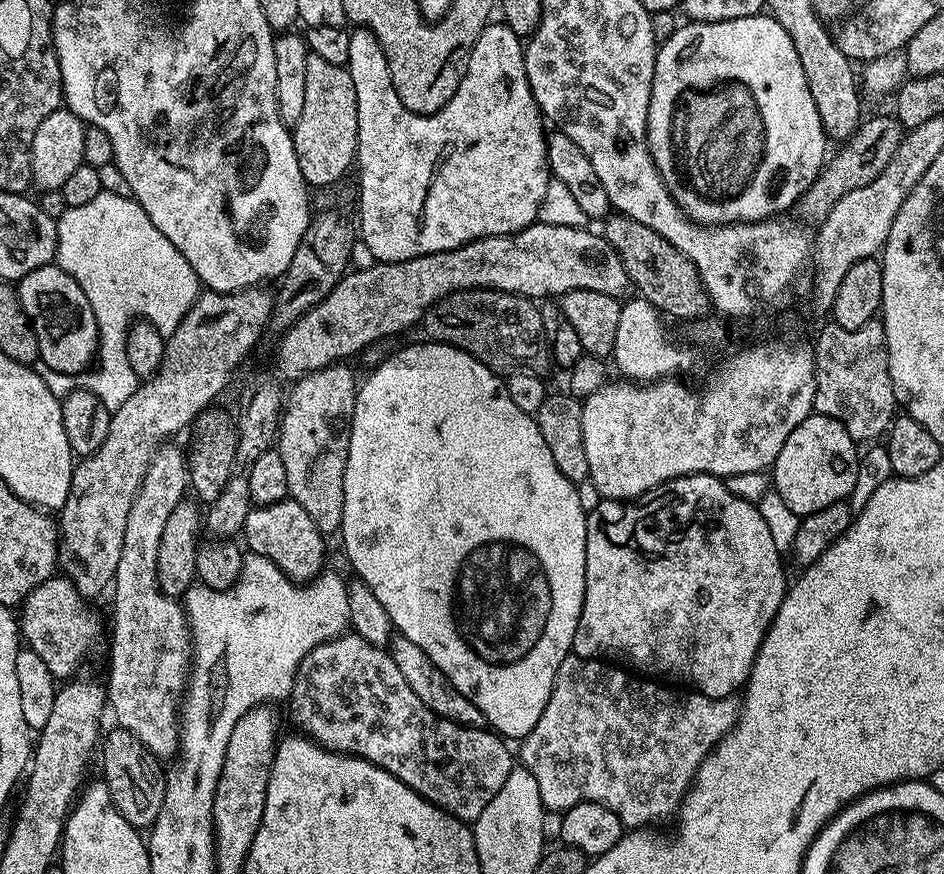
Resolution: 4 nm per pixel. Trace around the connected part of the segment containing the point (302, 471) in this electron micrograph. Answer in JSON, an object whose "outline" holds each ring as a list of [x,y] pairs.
{"outline":[[[344,362],[331,364],[295,381],[286,392],[278,429],[278,451],[286,465],[289,497],[310,514],[316,529],[325,534],[339,533],[342,522],[344,471],[358,387],[358,378],[348,366]]]}

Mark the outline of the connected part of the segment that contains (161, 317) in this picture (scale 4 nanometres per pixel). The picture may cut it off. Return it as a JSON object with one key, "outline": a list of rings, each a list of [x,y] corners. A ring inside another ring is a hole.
{"outline":[[[102,191],[91,202],[68,208],[66,214],[62,214],[62,218],[56,221],[55,263],[66,274],[70,274],[70,278],[74,278],[78,286],[82,286],[82,294],[86,294],[86,302],[90,302],[90,310],[94,310],[100,339],[94,367],[81,375],[85,376],[78,380],[78,384],[79,387],[93,392],[102,406],[109,410],[122,406],[122,402],[126,402],[126,398],[130,398],[134,391],[130,355],[130,329],[134,321],[139,318],[155,326],[161,336],[171,337],[202,291],[196,271],[190,266],[190,262],[186,262],[186,258],[182,258],[174,242],[170,242],[170,238],[166,238],[166,234],[162,234],[162,230],[158,230],[154,222],[150,222],[146,210],[142,210],[139,202],[132,199],[131,195],[121,192]]]}

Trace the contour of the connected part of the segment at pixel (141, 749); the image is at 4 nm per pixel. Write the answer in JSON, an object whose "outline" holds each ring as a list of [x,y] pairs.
{"outline":[[[113,727],[113,732],[103,737],[104,773],[102,779],[112,795],[112,804],[137,830],[148,830],[153,827],[160,812],[165,811],[164,786],[166,772],[161,761],[153,756],[134,734],[124,728]]]}

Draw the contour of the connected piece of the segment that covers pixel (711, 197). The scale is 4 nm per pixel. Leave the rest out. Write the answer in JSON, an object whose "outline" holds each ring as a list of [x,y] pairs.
{"outline":[[[771,14],[734,18],[713,24],[688,22],[685,25],[685,28],[678,29],[665,44],[663,41],[659,45],[654,66],[653,90],[649,104],[648,149],[662,182],[677,206],[688,215],[688,219],[695,220],[698,224],[754,224],[758,220],[771,220],[787,213],[784,211],[799,201],[826,163],[824,127],[818,118],[818,106],[814,106],[814,98],[810,98],[810,86],[806,86],[806,74],[802,74],[802,62],[798,62],[798,50],[794,50],[790,34],[782,30],[780,23]]]}

